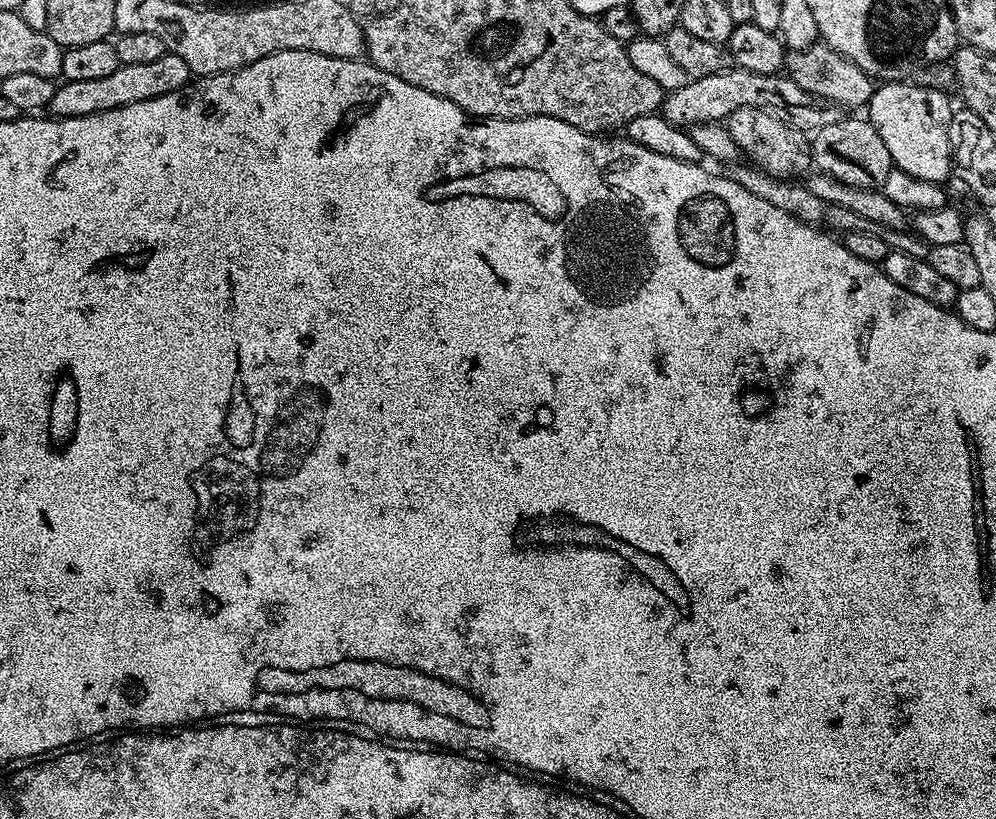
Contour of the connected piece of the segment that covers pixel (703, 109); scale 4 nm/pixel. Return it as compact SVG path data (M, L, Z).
M735 66L727 68L722 74L710 74L710 78L698 78L689 80L686 86L682 86L676 92L667 93L662 105L662 115L668 119L671 124L681 126L691 126L694 124L715 124L717 122L727 121L730 114L739 108L767 108L775 112L776 116L782 122L794 126L805 134L815 134L819 128L830 126L834 122L842 119L842 112L837 105L831 102L820 100L817 96L812 96L798 82L794 82L791 76L787 74L762 74L761 72L751 72L745 68Z

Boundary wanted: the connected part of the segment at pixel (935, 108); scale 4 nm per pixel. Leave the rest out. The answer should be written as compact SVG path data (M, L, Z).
M884 82L873 91L866 105L866 119L878 132L878 138L886 144L886 150L890 150L893 165L906 174L914 174L914 178L922 178L922 182L943 185L944 179L954 172L950 146L950 118L954 105L948 101L948 95L947 91L924 87L919 82Z

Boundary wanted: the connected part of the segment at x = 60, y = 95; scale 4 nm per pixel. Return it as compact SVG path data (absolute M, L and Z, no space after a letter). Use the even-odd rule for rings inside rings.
M166 52L157 61L145 65L121 64L112 74L105 78L94 78L91 81L63 81L56 89L49 104L49 111L58 118L84 117L86 114L102 110L116 109L129 105L130 102L146 101L147 98L161 97L184 88L192 78L189 66L179 56ZM53 111L53 112L52 112Z

